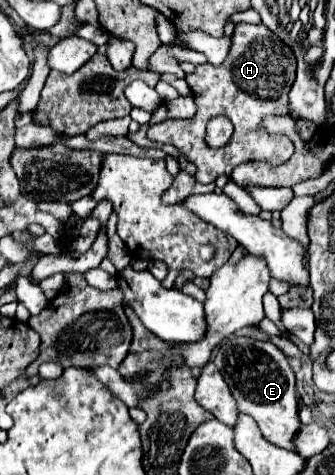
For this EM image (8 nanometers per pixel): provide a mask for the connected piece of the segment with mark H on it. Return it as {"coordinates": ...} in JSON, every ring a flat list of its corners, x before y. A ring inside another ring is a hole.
{"coordinates":[[237,24,233,30,233,36,231,36,231,48,229,48,225,62,219,66,214,66,209,62,199,64,199,66,195,66,195,72,185,76,185,80,193,92,195,104,197,104,197,114,187,120,169,119,159,122,149,128,147,136,153,142,175,146,181,152,181,156,185,156,191,164,197,166,195,178,201,184,215,182,215,178,221,174,231,174,233,168,237,168,243,162,261,160,267,164,283,164,293,154,293,142,285,136,267,134,261,126,261,120,267,114,287,114,287,94,289,94,289,88,293,86,293,80,295,80,295,68,297,68,297,64,295,64,293,50,277,34,273,34,265,24],[215,116,227,116,235,126,231,140,221,148,209,148,209,144,205,142,207,122]]}

